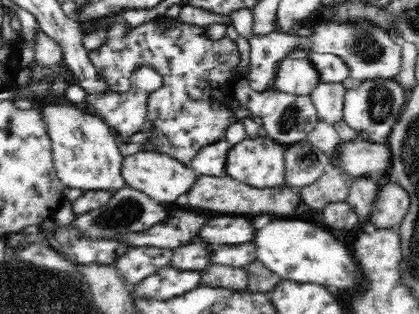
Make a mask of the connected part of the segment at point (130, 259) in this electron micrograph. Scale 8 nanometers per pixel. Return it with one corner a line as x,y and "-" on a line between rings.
134,247
116,260
114,266
127,284
137,285
161,268
170,267
172,257
173,249
170,248

